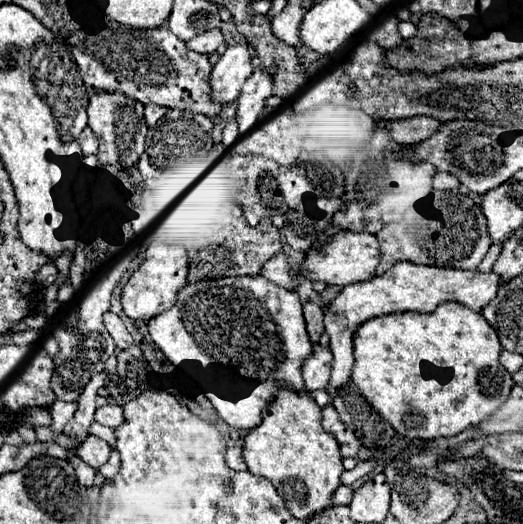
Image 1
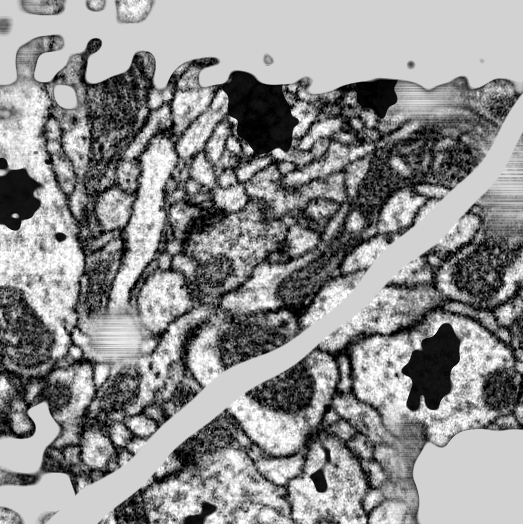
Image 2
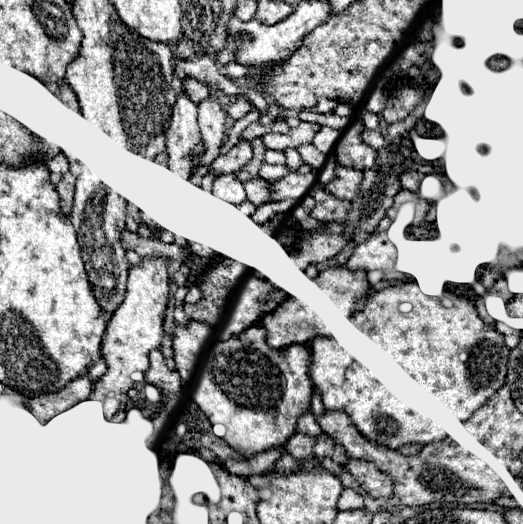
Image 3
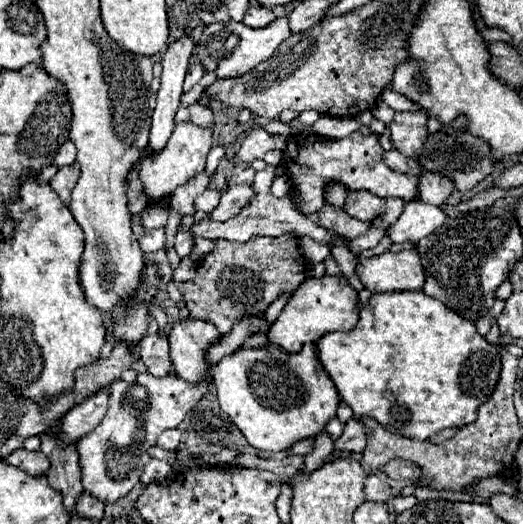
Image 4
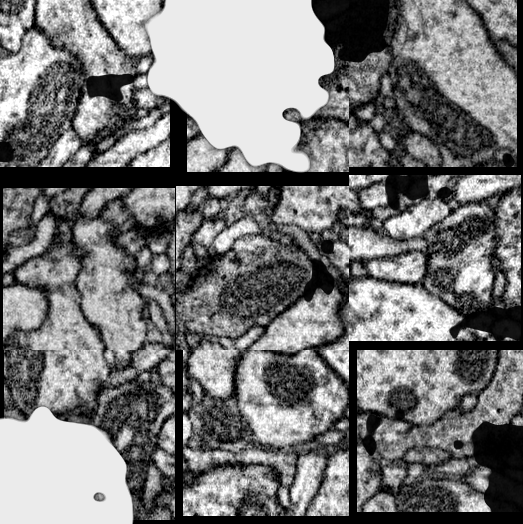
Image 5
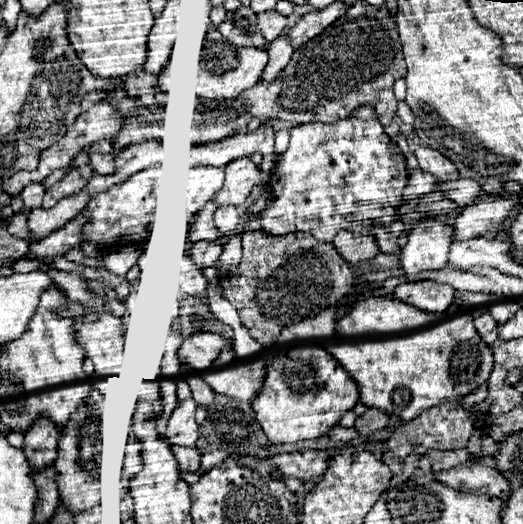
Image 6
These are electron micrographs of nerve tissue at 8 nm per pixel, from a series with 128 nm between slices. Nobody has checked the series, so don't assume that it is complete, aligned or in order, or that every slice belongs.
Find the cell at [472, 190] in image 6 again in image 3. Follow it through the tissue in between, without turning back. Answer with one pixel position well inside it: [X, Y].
[373, 139]

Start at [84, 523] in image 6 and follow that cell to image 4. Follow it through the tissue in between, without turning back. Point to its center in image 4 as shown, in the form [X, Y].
[90, 508]

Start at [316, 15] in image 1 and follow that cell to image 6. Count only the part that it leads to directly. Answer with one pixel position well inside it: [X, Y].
[220, 71]

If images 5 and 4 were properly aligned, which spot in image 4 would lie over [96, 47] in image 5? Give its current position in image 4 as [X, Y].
[100, 56]

